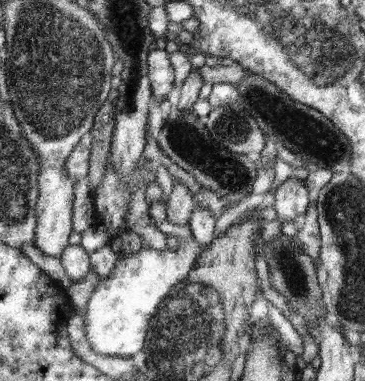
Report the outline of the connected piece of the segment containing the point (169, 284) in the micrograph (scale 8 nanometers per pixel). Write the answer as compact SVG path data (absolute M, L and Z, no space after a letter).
M152 218L150 225L153 225L153 227L156 227L167 236L177 237L181 245L176 250L167 248L162 251L143 246L139 251L119 259L113 267L112 273L99 281L88 300L84 314L89 344L91 344L97 354L107 357L131 358L143 351L147 344L149 325L158 311L161 301L172 292L172 289L177 284L187 278L196 266L196 260L202 250L202 246L191 236L192 232L188 225L177 226L177 224L171 224L166 218L163 220Z

